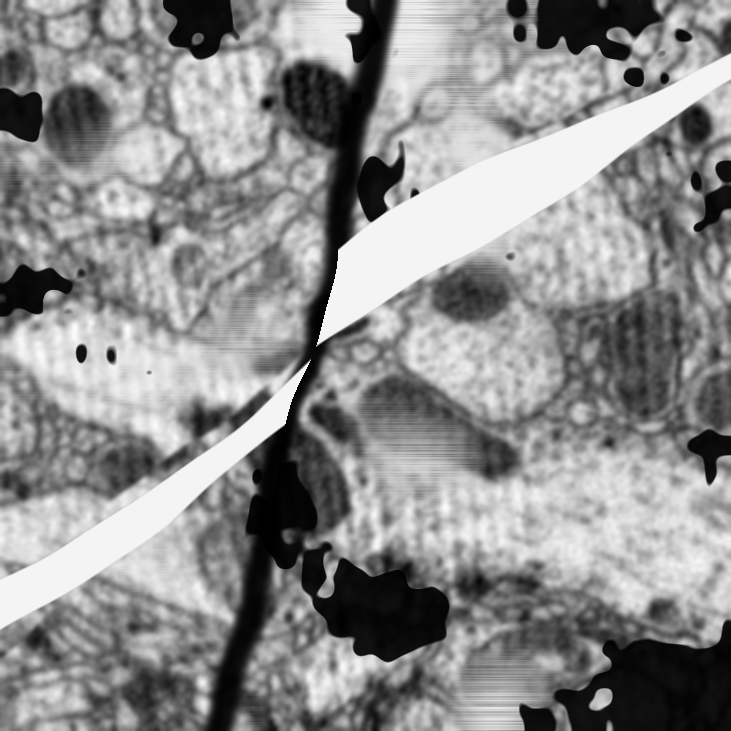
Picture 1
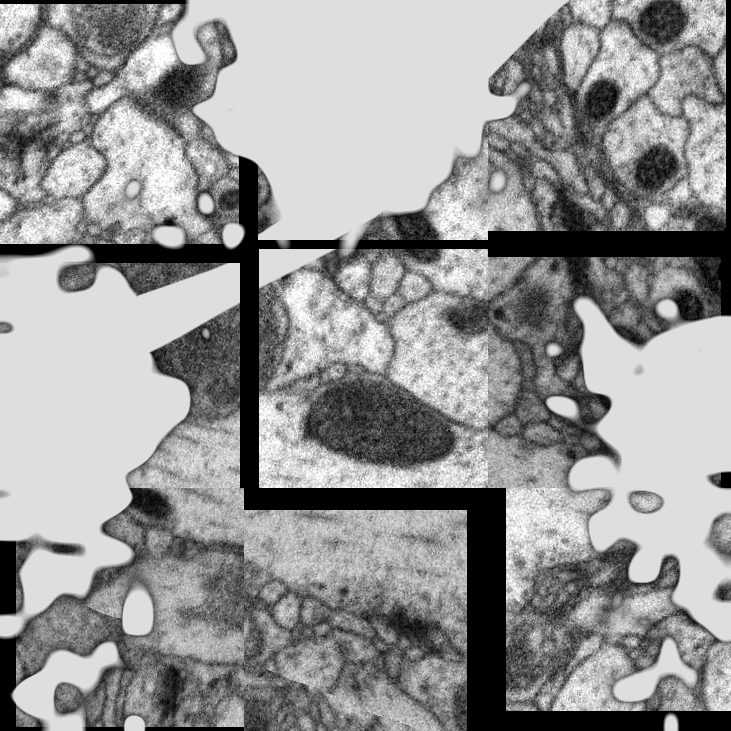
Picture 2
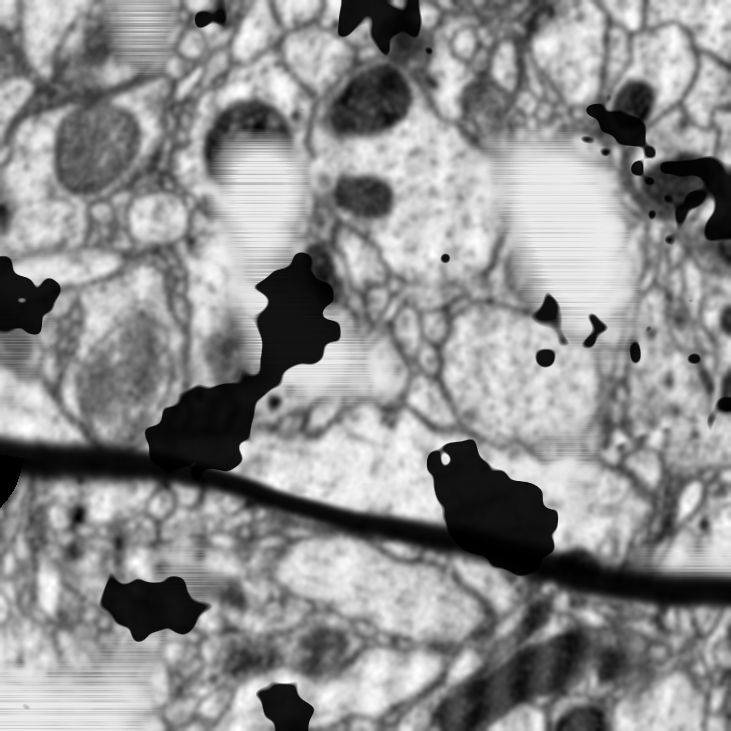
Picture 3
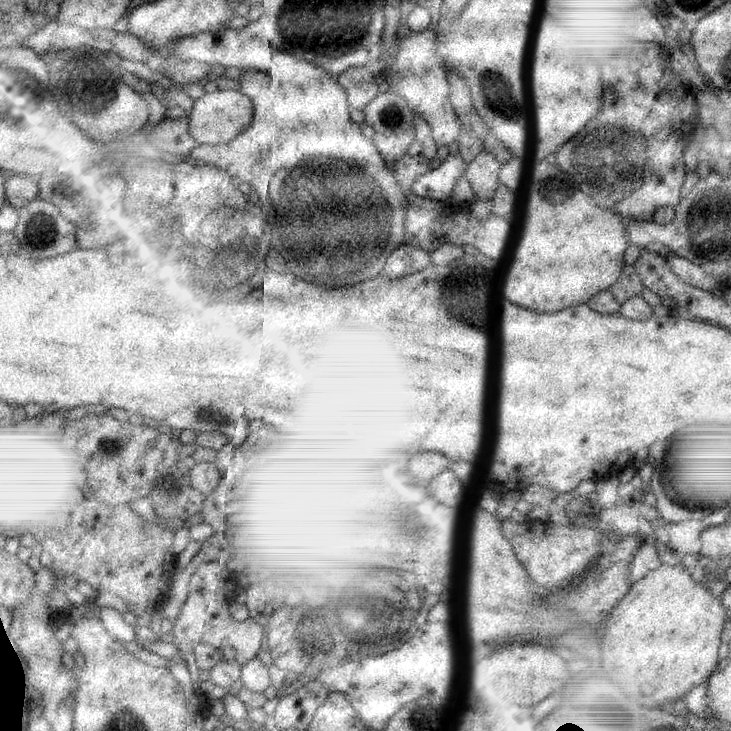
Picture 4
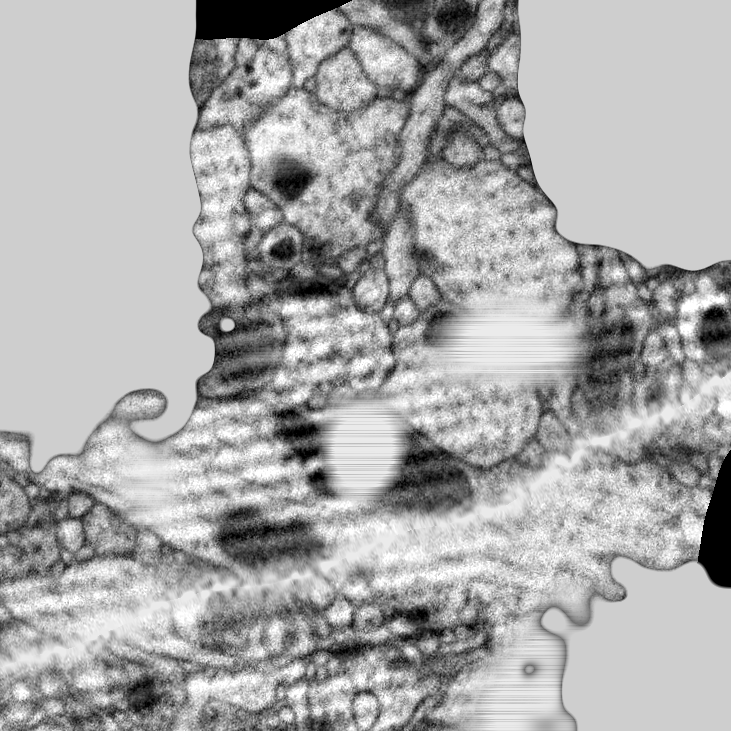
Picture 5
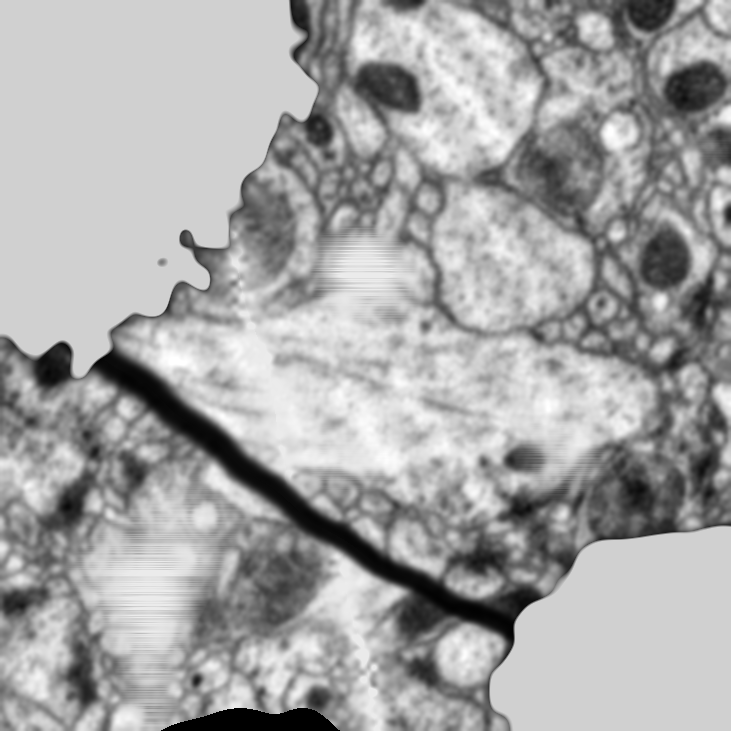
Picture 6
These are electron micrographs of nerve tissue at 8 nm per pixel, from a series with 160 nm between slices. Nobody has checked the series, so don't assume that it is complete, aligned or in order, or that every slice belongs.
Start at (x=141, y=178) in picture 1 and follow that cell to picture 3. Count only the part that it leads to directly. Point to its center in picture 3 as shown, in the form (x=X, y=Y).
(x=158, y=220)

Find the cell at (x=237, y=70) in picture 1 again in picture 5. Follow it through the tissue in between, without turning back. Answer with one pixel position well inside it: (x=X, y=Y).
(x=204, y=176)

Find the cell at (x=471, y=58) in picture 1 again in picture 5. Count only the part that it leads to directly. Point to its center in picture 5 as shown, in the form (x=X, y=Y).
(x=515, y=117)

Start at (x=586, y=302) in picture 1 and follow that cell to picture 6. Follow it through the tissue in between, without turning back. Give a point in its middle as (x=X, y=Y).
(x=461, y=91)

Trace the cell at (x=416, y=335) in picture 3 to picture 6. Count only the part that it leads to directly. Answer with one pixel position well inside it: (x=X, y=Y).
(x=405, y=171)

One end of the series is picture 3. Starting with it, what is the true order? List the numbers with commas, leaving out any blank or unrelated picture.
3, 6, 4, 2, 5, 1

